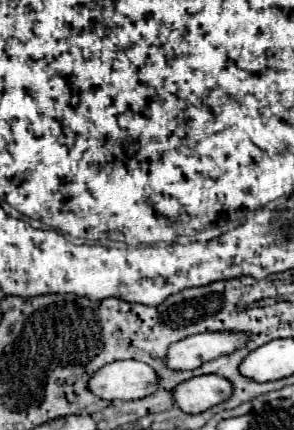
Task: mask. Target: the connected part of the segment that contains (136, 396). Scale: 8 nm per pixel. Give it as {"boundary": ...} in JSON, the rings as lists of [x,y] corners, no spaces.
{"boundary":[[[123,360],[101,368],[89,380],[89,388],[105,400],[141,400],[157,392],[159,376],[145,362]]]}

